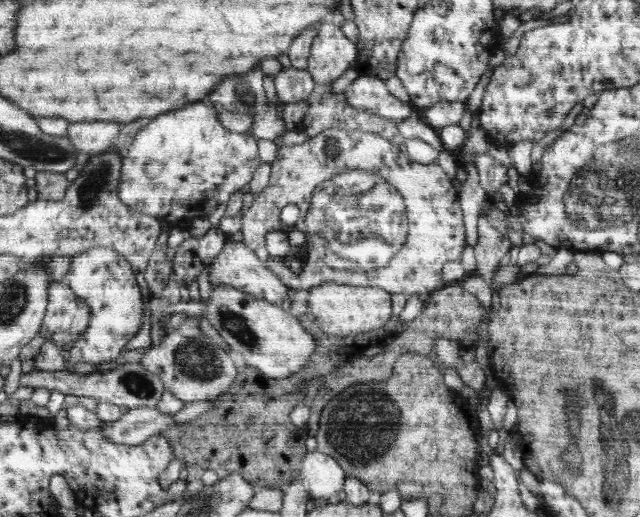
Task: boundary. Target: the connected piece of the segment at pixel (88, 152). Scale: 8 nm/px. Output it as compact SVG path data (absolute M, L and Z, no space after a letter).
M117 122L70 123L66 136L84 158L113 147L121 128Z

